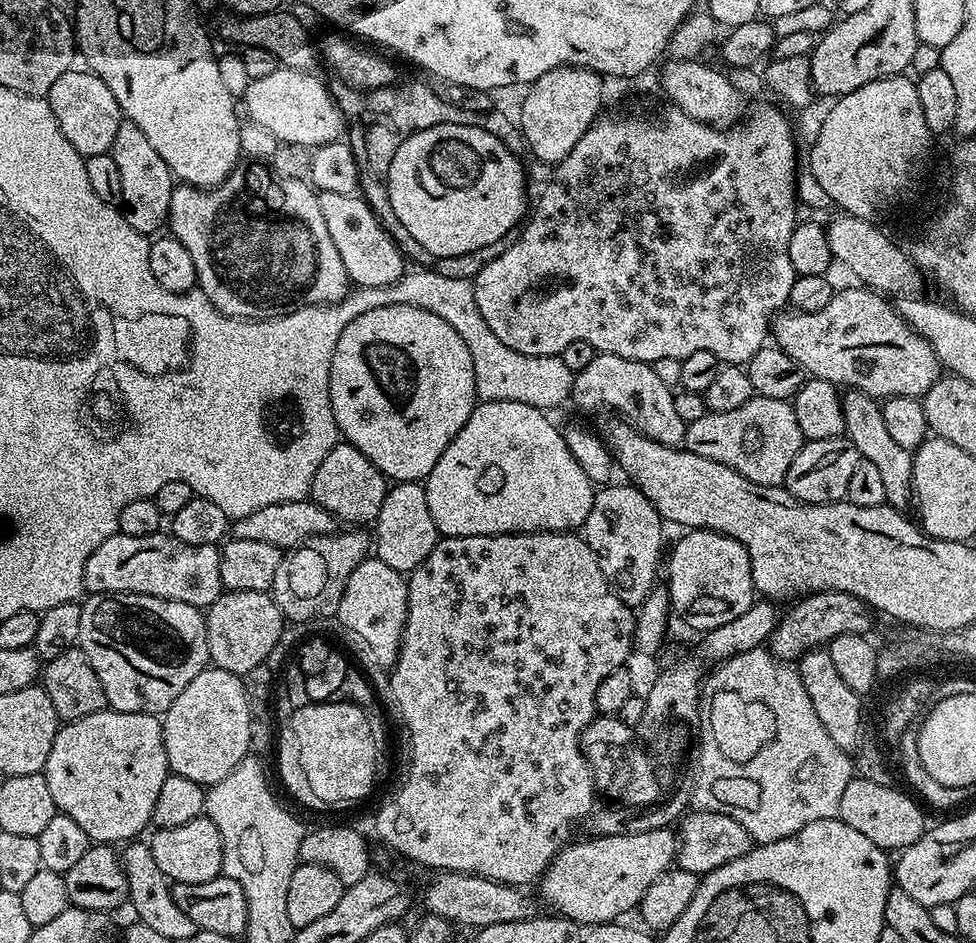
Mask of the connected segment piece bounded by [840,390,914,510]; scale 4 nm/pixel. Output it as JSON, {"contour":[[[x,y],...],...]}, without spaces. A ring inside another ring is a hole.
{"contour":[[[848,390],[843,393],[840,405],[844,411],[844,432],[846,439],[854,442],[854,446],[860,451],[860,458],[866,462],[874,462],[875,468],[878,469],[878,475],[882,477],[882,487],[886,489],[884,495],[885,501],[893,508],[901,510],[907,509],[907,504],[914,500],[914,492],[912,496],[912,456],[913,453],[909,449],[898,446],[898,442],[894,442],[894,438],[890,434],[890,430],[886,430],[886,418],[884,417],[883,407],[873,397],[868,396],[865,392],[857,392]]]}

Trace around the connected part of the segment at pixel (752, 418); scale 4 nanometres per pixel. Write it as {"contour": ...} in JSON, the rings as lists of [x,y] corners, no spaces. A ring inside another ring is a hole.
{"contour":[[[754,395],[736,410],[727,410],[726,413],[709,411],[702,418],[698,418],[698,422],[687,424],[683,447],[702,458],[710,458],[714,462],[722,462],[722,466],[730,466],[730,470],[742,474],[742,478],[758,486],[774,488],[783,485],[786,470],[790,470],[790,462],[794,462],[794,454],[798,454],[798,450],[805,443],[796,417],[796,409],[789,401]]]}

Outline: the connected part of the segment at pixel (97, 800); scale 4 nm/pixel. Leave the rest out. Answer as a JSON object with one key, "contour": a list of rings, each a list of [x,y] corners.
{"contour":[[[105,710],[98,714],[90,714],[86,718],[78,718],[77,720],[61,723],[56,729],[54,746],[50,746],[50,758],[46,758],[43,774],[46,778],[46,786],[50,786],[50,795],[53,796],[57,809],[63,815],[74,818],[74,822],[78,822],[78,826],[82,826],[82,830],[86,830],[89,841],[111,844],[113,846],[119,845],[119,840],[124,840],[123,842],[135,841],[139,837],[136,835],[144,827],[149,827],[152,811],[158,802],[158,794],[162,794],[162,786],[170,774],[168,755],[164,745],[164,726],[161,717],[150,712],[114,712]]]}

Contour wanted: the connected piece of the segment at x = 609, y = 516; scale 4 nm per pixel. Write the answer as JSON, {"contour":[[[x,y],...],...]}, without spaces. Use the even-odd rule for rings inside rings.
{"contour":[[[604,486],[595,493],[593,508],[582,525],[582,535],[596,552],[598,566],[612,585],[616,597],[629,609],[636,610],[657,587],[656,571],[662,568],[660,547],[664,544],[664,532],[652,528],[652,519],[657,519],[658,513],[635,486],[616,487]]]}

